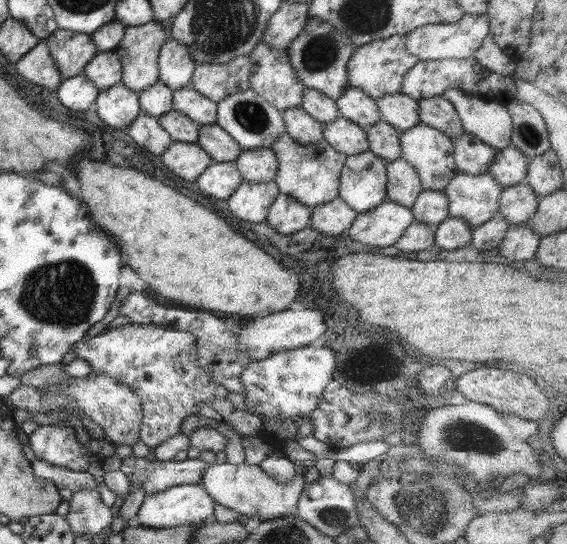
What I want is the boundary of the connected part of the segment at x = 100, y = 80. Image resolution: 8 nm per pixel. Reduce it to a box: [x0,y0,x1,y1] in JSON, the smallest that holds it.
[82,50,122,92]

